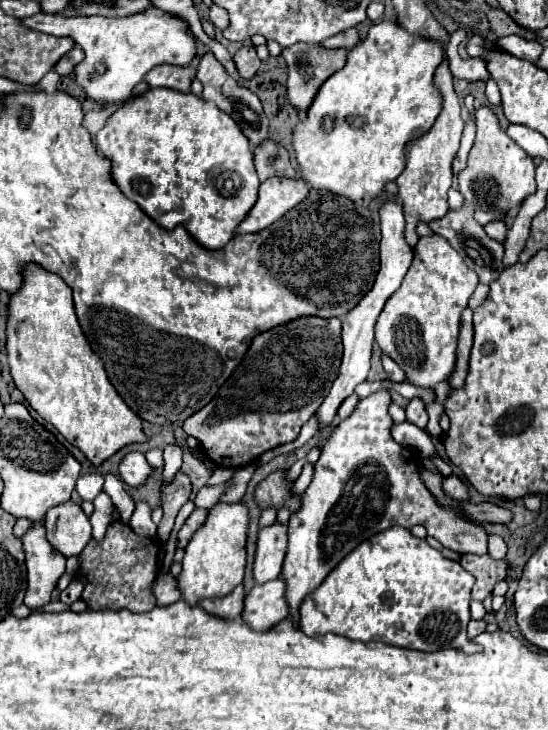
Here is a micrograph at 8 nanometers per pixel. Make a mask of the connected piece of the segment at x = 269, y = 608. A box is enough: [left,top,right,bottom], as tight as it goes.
[244,579,288,631]

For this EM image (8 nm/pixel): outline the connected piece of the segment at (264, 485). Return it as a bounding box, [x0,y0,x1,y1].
[256,471,300,511]

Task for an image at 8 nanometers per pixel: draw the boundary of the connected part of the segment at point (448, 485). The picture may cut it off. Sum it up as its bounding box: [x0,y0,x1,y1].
[442,475,468,501]

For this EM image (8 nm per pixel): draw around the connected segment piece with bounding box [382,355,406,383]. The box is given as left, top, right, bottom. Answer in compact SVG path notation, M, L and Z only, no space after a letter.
M382 355L382 365L384 365L384 371L388 375L388 381L392 381L392 383L404 383L406 381L404 371L388 355Z

